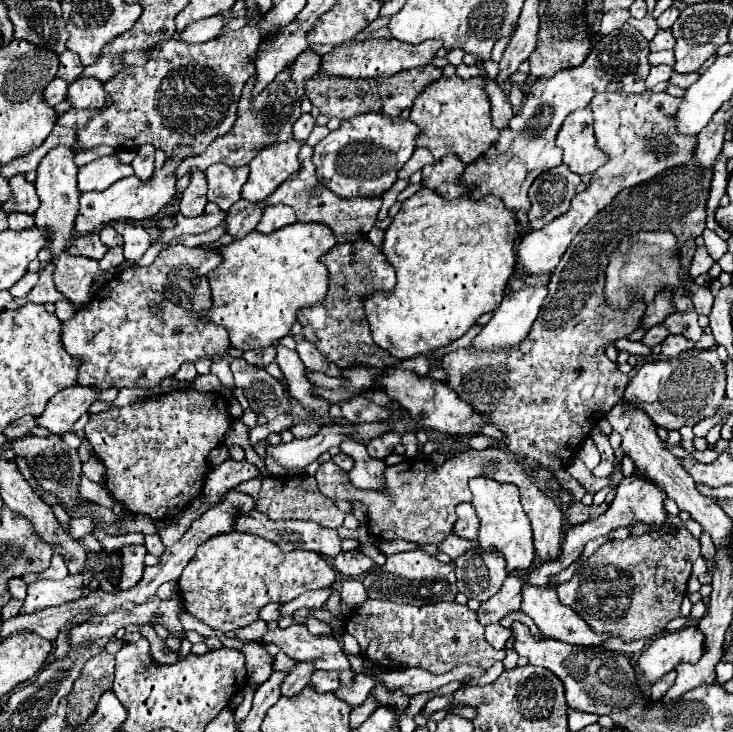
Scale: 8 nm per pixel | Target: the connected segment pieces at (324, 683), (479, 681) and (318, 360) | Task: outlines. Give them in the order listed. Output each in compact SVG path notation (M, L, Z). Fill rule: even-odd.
M315 671L309 687L319 689L319 693L333 693L339 687L339 675L337 673L325 673L325 671Z
M497 661L495 665L491 665L489 669L485 669L485 673L481 677L475 677L475 679L469 679L467 685L487 685L487 683L493 683L499 675L503 673L503 663Z
M303 339L301 343L297 343L297 349L295 349L295 351L299 353L299 357L301 357L301 361L303 361L303 365L305 365L307 369L311 369L311 371L321 371L321 373L325 373L325 375L329 375L329 377L341 375L341 369L335 367L331 361L327 361L307 339Z

